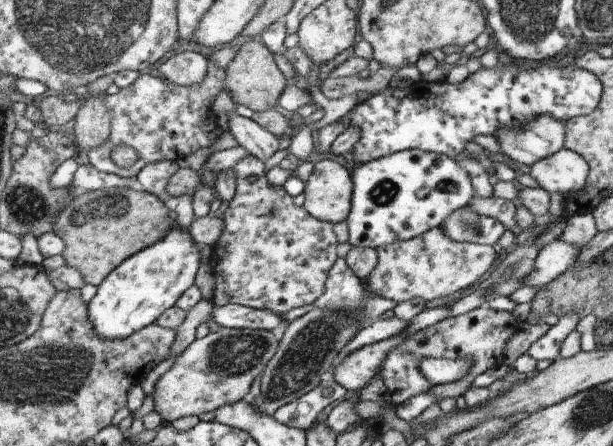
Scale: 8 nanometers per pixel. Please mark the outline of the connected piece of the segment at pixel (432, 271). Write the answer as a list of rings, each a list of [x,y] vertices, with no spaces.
[[[437,227],[419,236],[383,245],[375,250],[377,262],[373,270],[366,276],[365,281],[368,282],[369,288],[376,292],[377,296],[395,300],[396,304],[413,299],[431,302],[431,300],[437,300],[437,298],[445,298],[445,296],[449,296],[457,290],[463,290],[463,288],[471,286],[475,280],[479,280],[482,274],[485,274],[485,271],[494,263],[495,258],[495,250],[491,245],[454,242]]]

